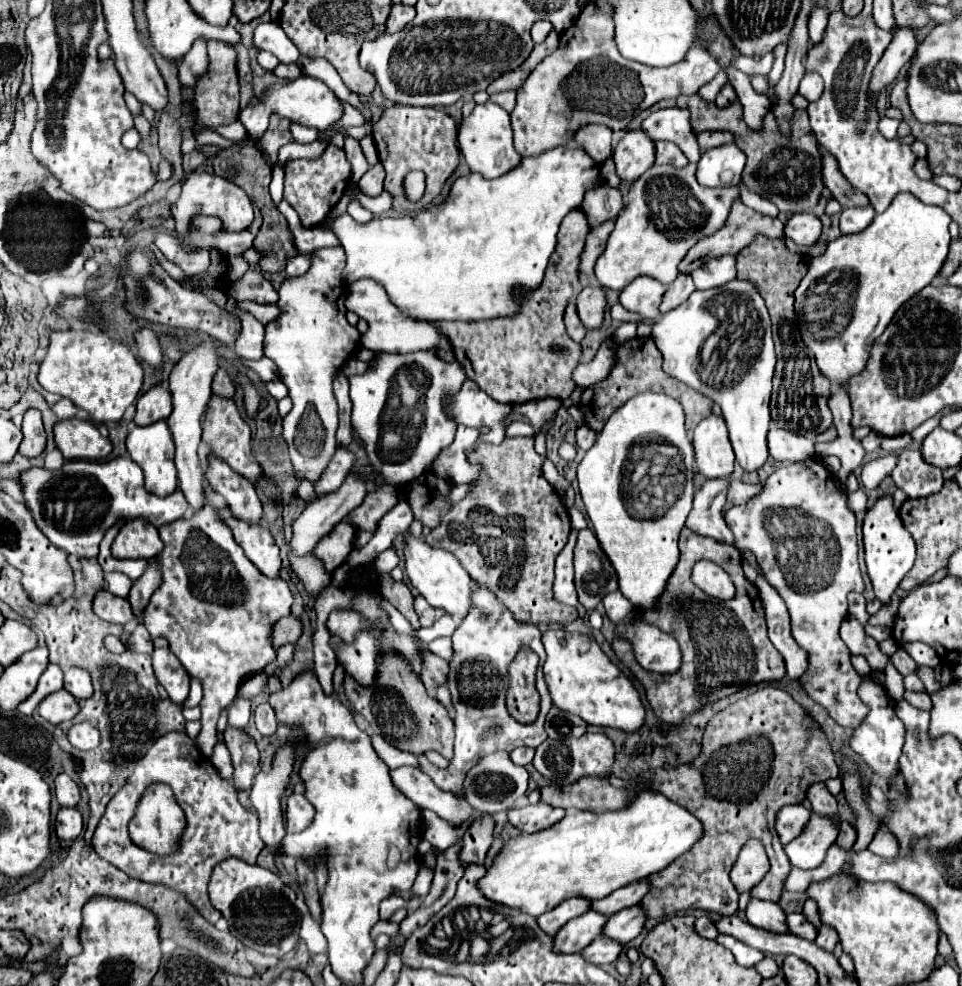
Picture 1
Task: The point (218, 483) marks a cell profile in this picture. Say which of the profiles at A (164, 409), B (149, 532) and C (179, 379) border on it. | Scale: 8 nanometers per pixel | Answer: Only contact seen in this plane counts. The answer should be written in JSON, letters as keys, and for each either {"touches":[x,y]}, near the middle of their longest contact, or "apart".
{"A":"apart","B":"apart","C":{"touches":[205,478]}}

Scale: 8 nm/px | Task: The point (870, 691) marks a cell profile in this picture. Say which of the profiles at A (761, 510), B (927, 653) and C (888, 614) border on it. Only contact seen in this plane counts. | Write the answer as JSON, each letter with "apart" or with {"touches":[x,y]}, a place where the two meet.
{"A":{"touches":[864,702]},"B":"apart","C":"apart"}

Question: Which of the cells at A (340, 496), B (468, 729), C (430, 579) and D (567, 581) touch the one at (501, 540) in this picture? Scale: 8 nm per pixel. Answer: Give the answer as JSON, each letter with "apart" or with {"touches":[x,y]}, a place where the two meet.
{"A":"apart","B":{"touches":[507,607]},"C":{"touches":[454,556]},"D":{"touches":[554,575]}}

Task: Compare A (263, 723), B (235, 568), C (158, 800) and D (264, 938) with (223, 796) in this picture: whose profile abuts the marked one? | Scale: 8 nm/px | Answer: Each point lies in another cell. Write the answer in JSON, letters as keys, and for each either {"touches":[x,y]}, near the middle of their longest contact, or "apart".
{"A":"apart","B":{"touches":[199,749]},"C":{"touches":[135,812]},"D":{"touches":[210,879]}}

